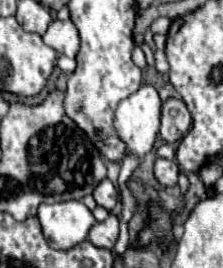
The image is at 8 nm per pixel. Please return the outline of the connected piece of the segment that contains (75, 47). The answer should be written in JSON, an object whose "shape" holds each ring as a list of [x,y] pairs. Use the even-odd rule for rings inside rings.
{"shape":[[[53,21],[47,27],[47,33],[43,35],[43,41],[53,47],[57,53],[63,53],[67,57],[75,57],[79,51],[79,35],[77,27],[71,21]]]}

